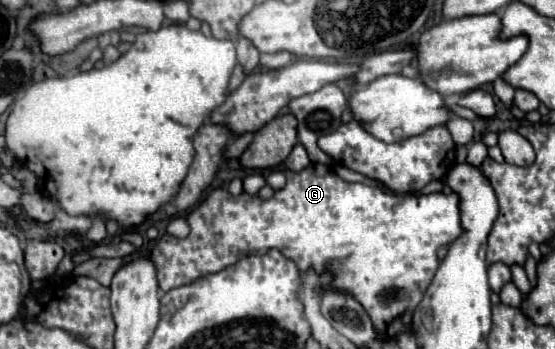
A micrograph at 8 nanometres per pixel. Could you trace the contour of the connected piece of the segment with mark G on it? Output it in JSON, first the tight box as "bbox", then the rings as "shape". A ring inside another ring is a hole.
{"bbox":[151,164,463,326],"shape":[[[311,164],[307,166],[305,170],[301,172],[291,172],[291,170],[285,170],[285,176],[287,176],[287,184],[285,188],[277,190],[273,194],[273,198],[269,200],[261,200],[259,196],[251,196],[247,192],[243,192],[241,196],[231,196],[229,192],[225,190],[213,190],[209,192],[209,196],[187,216],[187,222],[191,226],[191,232],[187,238],[179,240],[175,236],[163,236],[157,246],[153,248],[151,252],[151,260],[157,268],[157,280],[159,280],[159,288],[163,292],[169,292],[171,288],[177,288],[177,286],[183,286],[183,284],[191,284],[195,282],[197,278],[205,276],[205,274],[213,274],[213,272],[219,272],[221,266],[227,268],[229,264],[235,264],[239,260],[239,256],[247,256],[251,252],[265,252],[265,250],[271,250],[271,248],[277,248],[281,254],[285,254],[287,258],[295,260],[295,264],[299,266],[299,270],[309,270],[311,266],[317,270],[317,274],[325,272],[325,270],[331,270],[333,272],[333,288],[335,290],[345,290],[349,292],[351,296],[355,296],[363,308],[367,308],[367,314],[371,316],[373,320],[373,326],[391,326],[395,320],[403,318],[409,314],[409,318],[413,316],[413,310],[417,308],[417,304],[423,300],[423,292],[427,290],[427,286],[431,284],[437,268],[439,268],[439,258],[437,258],[437,250],[443,246],[443,244],[451,244],[455,242],[461,232],[463,232],[463,226],[461,226],[461,216],[459,216],[459,196],[455,192],[451,194],[443,194],[443,192],[433,192],[433,194],[419,194],[419,196],[413,196],[413,194],[395,194],[395,192],[389,192],[385,188],[371,188],[371,186],[365,186],[365,184],[353,184],[353,182],[345,182],[343,178],[339,178],[333,170],[329,170],[329,166],[323,166],[323,164]]]}

